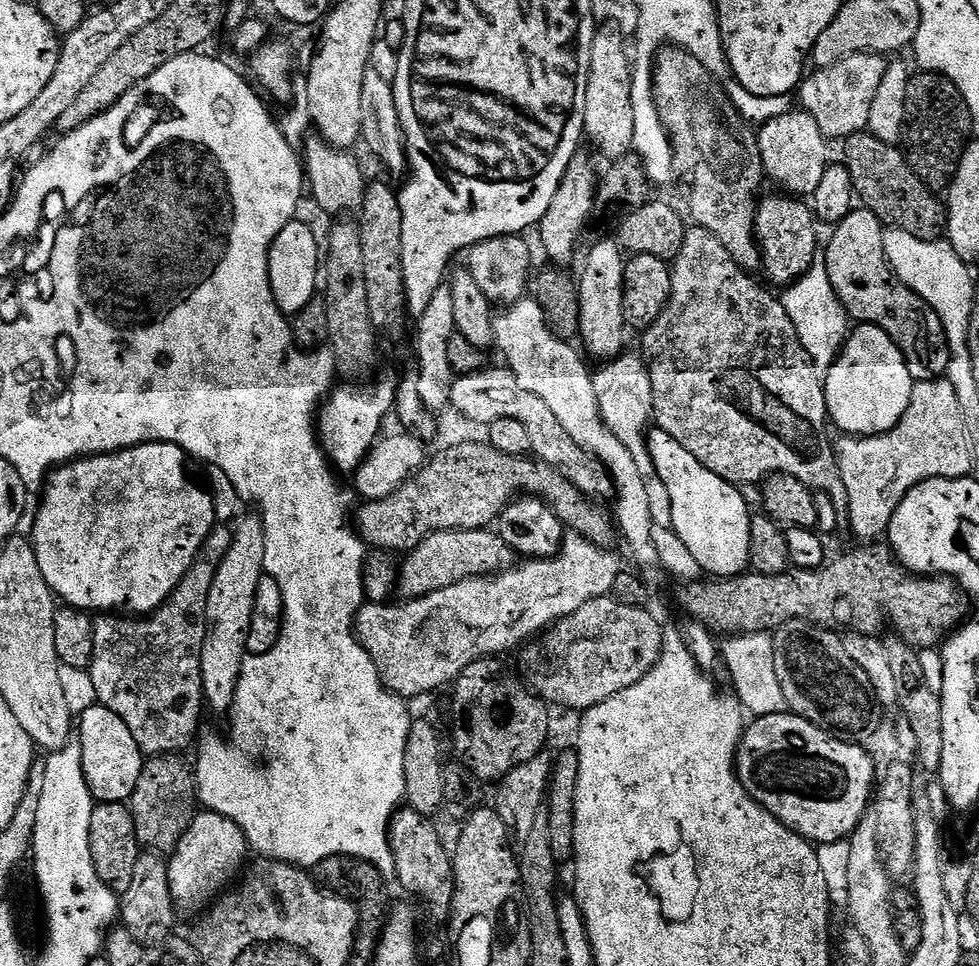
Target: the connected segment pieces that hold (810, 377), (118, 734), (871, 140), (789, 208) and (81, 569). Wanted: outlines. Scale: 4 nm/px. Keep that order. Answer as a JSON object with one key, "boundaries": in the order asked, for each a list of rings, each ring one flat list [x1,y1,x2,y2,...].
{"boundaries":[[[699,226,685,231,682,246,670,267,670,298,662,314,642,332,642,359,648,366,654,390,655,427,686,446,706,470,726,482,737,486,759,485,764,477,785,472,817,493,825,492,832,499,840,522,847,521,846,486,840,480,833,441,828,441,830,421,824,382,806,354,783,303,777,297,775,300,763,283,755,284,748,277,751,275,730,258,726,246,710,230]],[[93,703,93,708,88,708,78,716,78,739,82,746,82,768,85,771,86,782,96,802,101,804,122,804,131,801,134,786,138,786,138,774,142,774,145,755,140,751,138,742,134,742,134,734,130,734,130,726,112,708,103,704]],[[855,132,843,141,844,156,842,163,850,170,852,185,859,203,869,208,888,228,906,230,914,238,938,240,945,235,948,214,935,191,926,187,908,165,903,151,895,144,887,144,873,136,871,132]],[[791,194,764,197,757,203,755,218,755,234,760,245,761,267,765,272,769,285,792,284,817,259,816,228,818,221,809,205,803,199]],[[153,442,150,444,139,444,133,448,122,448,119,452,106,452,103,454,93,454,91,456,82,456,78,460,69,460,67,464,61,464,52,469,43,489,42,497,44,501,40,504,40,509,36,512,36,521,32,524,32,532,30,531,30,539,34,546,34,554,38,554,38,570,42,570,42,578,46,578,46,582,52,587,53,593,67,607,78,608,81,612,87,612,89,614,135,614,137,617,143,618,150,612,157,612,163,604,165,604,170,598,170,594,177,586,182,582,182,578,190,570,190,566,198,559,200,549,203,548,208,536,212,532,212,529,217,527,218,521,214,514,214,502,212,501,212,493,207,487,198,485,192,481,192,476,188,473,188,463,190,463,189,457,186,455,184,449,177,446,177,444,161,444,159,442]]]}

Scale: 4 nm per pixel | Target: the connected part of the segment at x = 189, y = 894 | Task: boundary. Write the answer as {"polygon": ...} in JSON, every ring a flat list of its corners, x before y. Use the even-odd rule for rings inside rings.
{"polygon":[[197,811,168,860,170,894,177,913,203,913,241,875,247,856,250,856,248,839,235,820,217,812]]}

